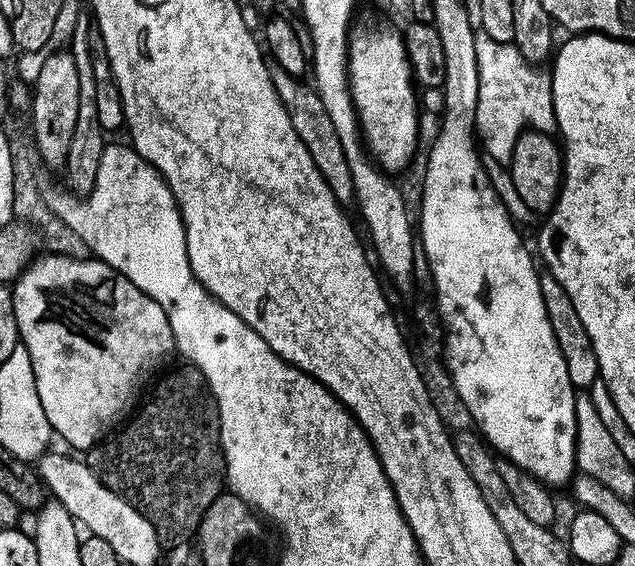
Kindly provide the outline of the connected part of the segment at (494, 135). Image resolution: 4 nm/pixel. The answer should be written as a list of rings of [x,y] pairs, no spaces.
[[[479,30],[475,34],[475,45],[479,75],[475,131],[482,151],[488,157],[491,155],[497,163],[507,166],[523,132],[530,130],[551,134],[556,131],[551,77],[536,65],[527,63],[514,43],[499,44],[489,38],[489,34]]]

